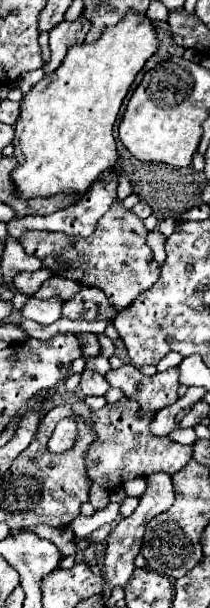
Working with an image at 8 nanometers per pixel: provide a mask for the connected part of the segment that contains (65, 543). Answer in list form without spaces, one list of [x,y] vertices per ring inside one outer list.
[[[38,524],[38,526],[32,526],[32,528],[28,528],[28,530],[36,532],[40,538],[52,540],[52,542],[60,548],[60,552],[62,552],[64,556],[74,556],[74,554],[76,554],[74,532],[72,532],[70,526],[66,526],[66,528],[50,528],[50,526]]]

